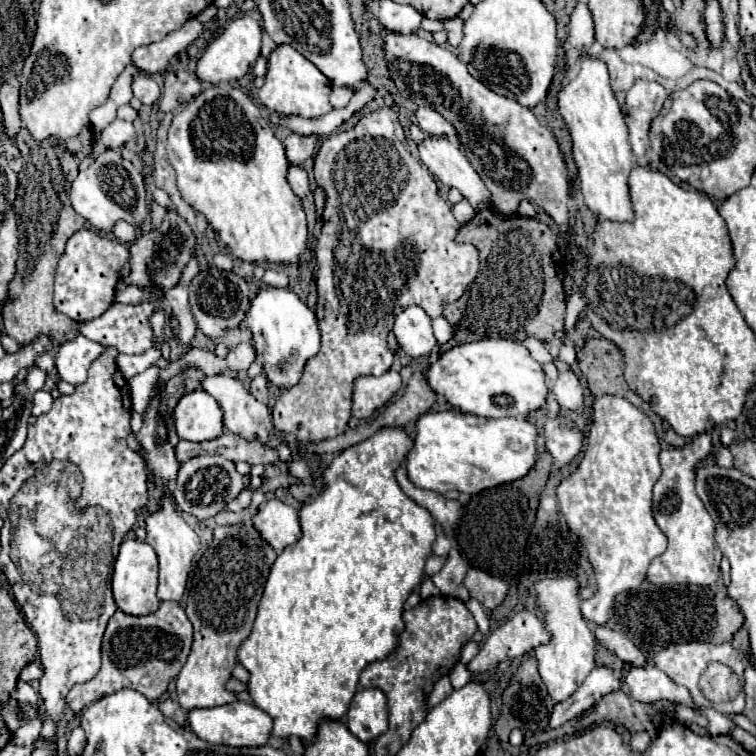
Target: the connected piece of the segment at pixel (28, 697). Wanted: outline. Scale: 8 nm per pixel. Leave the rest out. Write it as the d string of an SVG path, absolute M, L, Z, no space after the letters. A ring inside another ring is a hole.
M18 681L16 683L16 689L12 691L12 695L10 697L14 697L14 699L20 699L20 701L28 701L30 705L38 705L40 703L40 697L38 697L38 693L28 685L28 683L24 683L24 681Z

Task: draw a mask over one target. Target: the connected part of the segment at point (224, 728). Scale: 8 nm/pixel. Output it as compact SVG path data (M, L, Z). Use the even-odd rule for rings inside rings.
M232 701L222 707L210 707L210 709L194 709L188 715L190 729L208 743L218 745L230 745L230 747L260 747L266 745L272 733L272 717L258 709L252 703L244 701Z

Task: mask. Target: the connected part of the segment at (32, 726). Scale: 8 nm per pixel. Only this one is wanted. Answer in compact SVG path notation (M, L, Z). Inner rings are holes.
M36 715L34 719L30 719L26 725L22 725L18 731L14 731L14 743L18 745L28 745L34 739L40 737L40 727L42 727L42 719Z

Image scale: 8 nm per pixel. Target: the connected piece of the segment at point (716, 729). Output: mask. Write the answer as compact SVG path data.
M700 709L702 715L706 715L706 719L710 721L710 735L726 735L734 725L734 721L714 709Z

